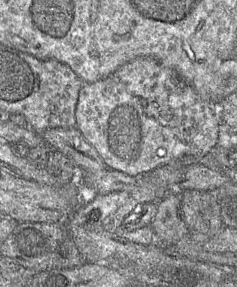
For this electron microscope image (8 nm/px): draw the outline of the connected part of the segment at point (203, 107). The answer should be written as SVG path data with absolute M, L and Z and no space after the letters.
M137 57L104 79L83 83L75 118L76 128L97 150L107 168L133 177L146 174L185 155L202 157L217 144L219 136L213 105L204 101L175 70L151 57Z

